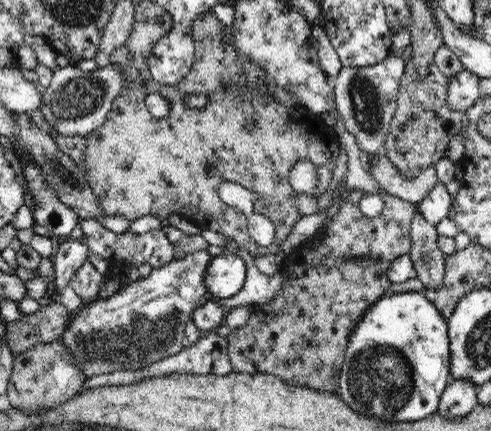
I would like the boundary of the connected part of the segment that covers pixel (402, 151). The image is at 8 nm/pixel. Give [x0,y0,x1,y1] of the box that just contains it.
[385,58,468,178]

